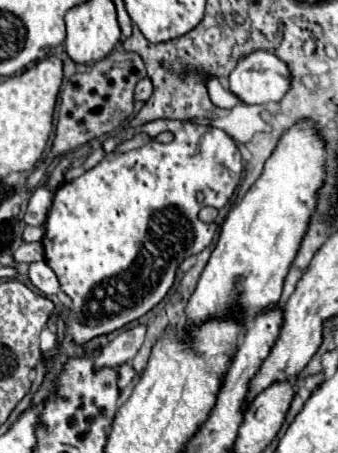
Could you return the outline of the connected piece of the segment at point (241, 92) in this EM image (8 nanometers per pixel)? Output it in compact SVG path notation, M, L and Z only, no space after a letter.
M269 51L249 53L229 75L229 91L247 105L281 101L289 83L287 65Z

